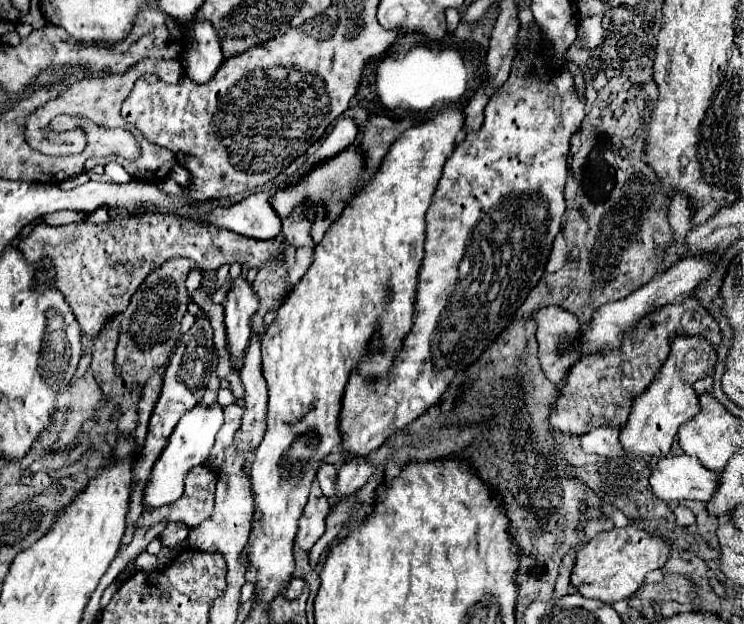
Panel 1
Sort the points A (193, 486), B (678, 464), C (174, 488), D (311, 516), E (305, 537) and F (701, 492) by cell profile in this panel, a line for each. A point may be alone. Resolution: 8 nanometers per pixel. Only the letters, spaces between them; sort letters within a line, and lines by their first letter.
A
B F
C
D E

